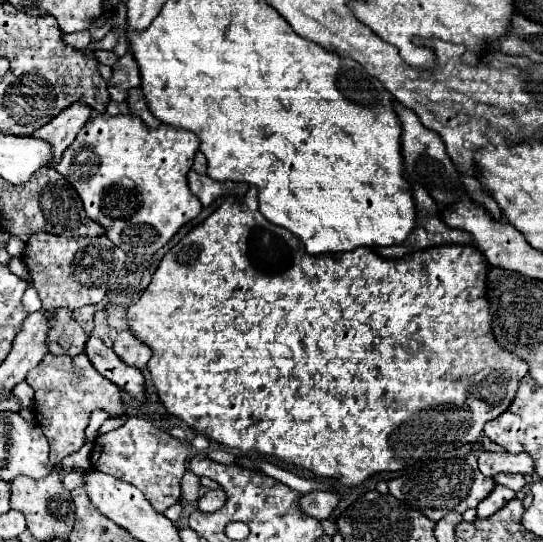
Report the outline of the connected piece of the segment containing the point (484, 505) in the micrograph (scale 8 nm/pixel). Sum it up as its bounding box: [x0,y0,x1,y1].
[477,486,515,518]

